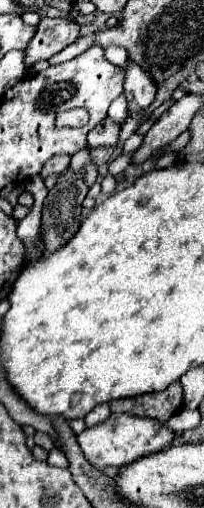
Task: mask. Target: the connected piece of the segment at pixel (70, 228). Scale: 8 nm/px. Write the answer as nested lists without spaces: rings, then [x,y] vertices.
[[[64,170],[62,178],[58,178],[56,186],[44,198],[44,210],[42,210],[42,224],[46,226],[44,254],[62,248],[80,228],[82,200],[88,194],[86,190],[88,186],[84,184],[82,174]]]

